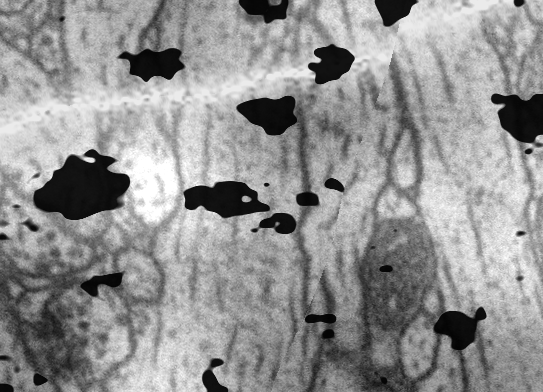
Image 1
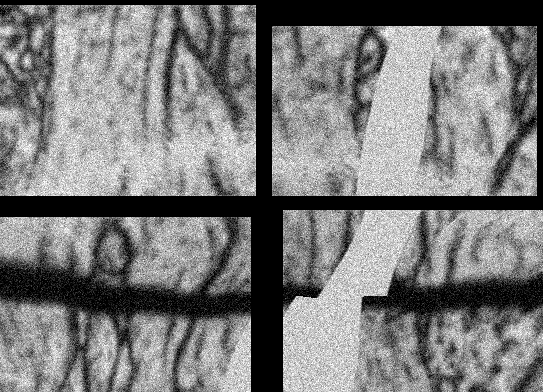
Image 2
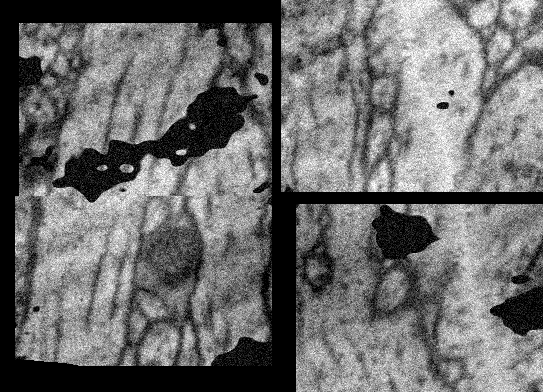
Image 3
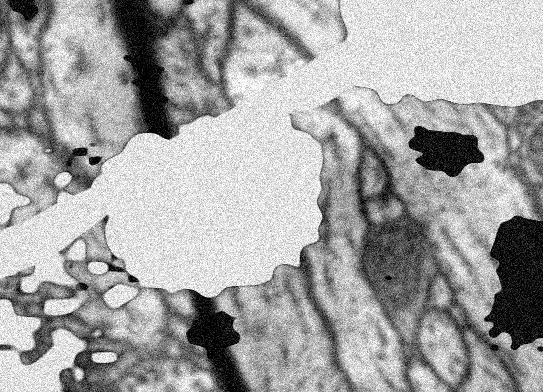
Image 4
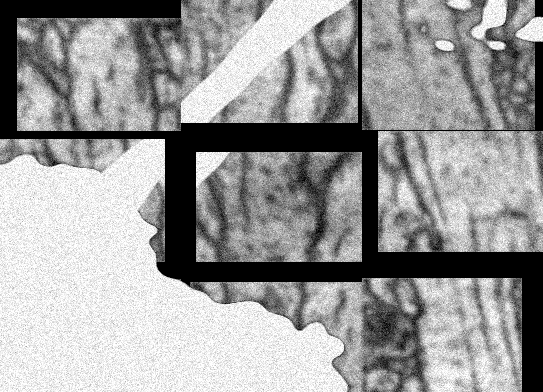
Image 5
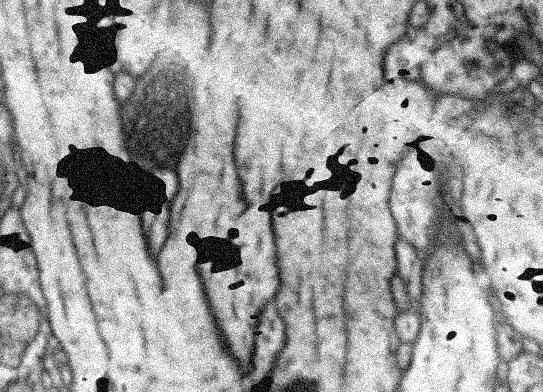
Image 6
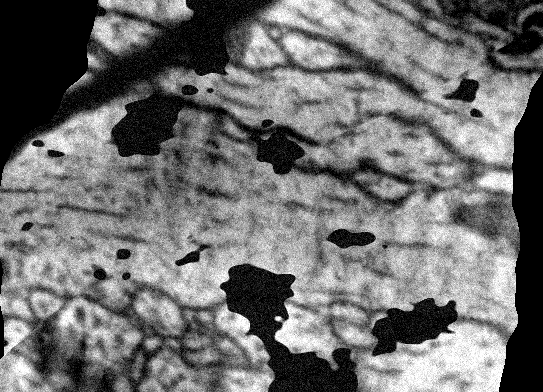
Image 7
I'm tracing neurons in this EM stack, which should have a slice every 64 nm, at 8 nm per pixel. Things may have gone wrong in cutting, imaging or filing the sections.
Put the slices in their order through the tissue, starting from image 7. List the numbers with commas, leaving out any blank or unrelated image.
7, 1, 6, 4, 2, 3, 5

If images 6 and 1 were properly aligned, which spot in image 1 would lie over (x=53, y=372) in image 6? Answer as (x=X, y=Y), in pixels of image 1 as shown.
(x=508, y=23)

